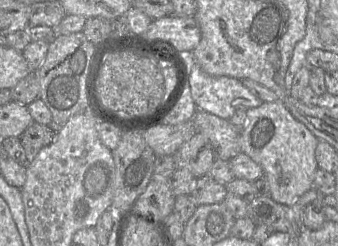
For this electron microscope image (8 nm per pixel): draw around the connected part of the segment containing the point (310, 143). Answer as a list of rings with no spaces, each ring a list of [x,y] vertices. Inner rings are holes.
[[[263,102],[256,108],[247,110],[247,117],[241,129],[241,151],[258,163],[264,170],[270,187],[271,198],[286,206],[291,206],[300,196],[314,187],[315,173],[318,170],[316,147],[319,139],[300,121],[295,119],[284,103]]]

